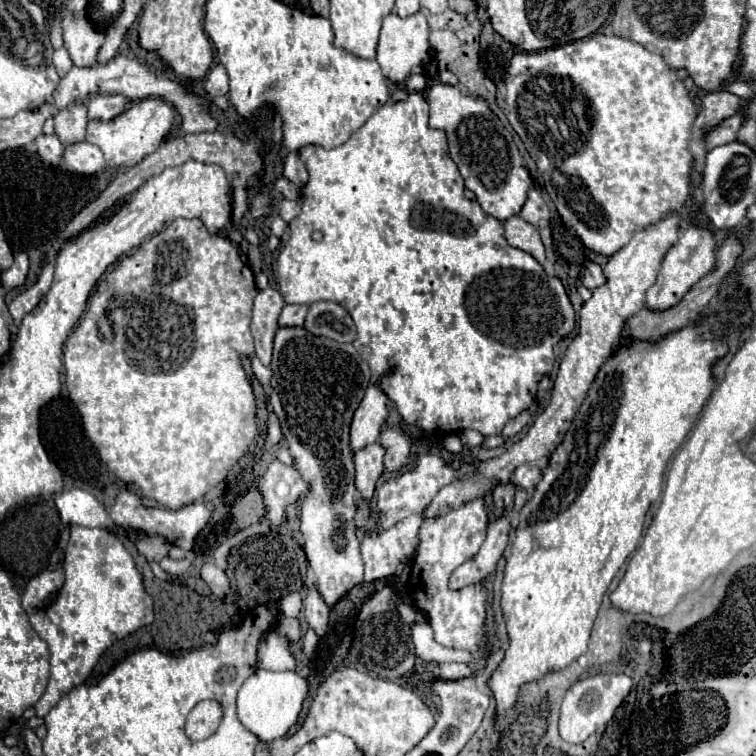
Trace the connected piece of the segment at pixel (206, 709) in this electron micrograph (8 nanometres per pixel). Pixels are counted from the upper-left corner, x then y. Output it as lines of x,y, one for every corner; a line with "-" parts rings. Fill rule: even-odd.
212,699
200,701
186,719
186,735
192,741
208,739
218,729
222,715
224,715
222,705
218,701
212,701

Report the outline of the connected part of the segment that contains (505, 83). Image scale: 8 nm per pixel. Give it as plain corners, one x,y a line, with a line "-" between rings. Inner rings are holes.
594,33
586,39
572,41
568,45
556,47
556,49
544,49
544,51
536,51
536,53
520,51
512,57
504,79
496,84
496,101
498,101
498,107
504,111
504,115
508,117
514,131
524,141
530,157
536,161
536,165
544,177
544,189
552,197
560,218
568,225
567,227
576,231
576,235
582,239
582,243
588,249
592,249
596,253
604,253
604,255
614,255
620,247
624,247
632,239
632,235
636,231
644,229
644,225
652,225
660,217
666,217
670,211
674,211
674,209
680,211
686,205
686,199
690,195
690,165
692,165
692,155
690,155
688,145
690,145
690,129
696,119
696,105
688,97
684,83
676,77
676,71
670,69
660,55
650,53
642,45
622,39
622,37
616,37
616,35
608,37
602,33
-
572,84
578,92
587,97
586,103
580,101
580,97
576,103
576,91
572,89
-
520,93
526,93
526,111
518,109

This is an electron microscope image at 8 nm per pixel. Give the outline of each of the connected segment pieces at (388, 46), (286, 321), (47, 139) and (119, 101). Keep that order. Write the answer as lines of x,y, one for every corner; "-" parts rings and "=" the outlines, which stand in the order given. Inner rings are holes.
420,11
410,17
398,17
396,13
390,13
384,17
376,61
386,79
396,81
396,83
404,81
410,75
412,67
420,65
420,61
426,55
428,55
428,23
=
286,305
278,317
280,327
300,327
308,313
306,305
=
52,133
52,135
38,135
34,139
36,145
36,153
40,155
42,161
50,163
50,165
58,165
60,157
64,153
64,145
60,143
60,139
=
96,95
88,101
90,121
110,121
124,111
128,99
124,95

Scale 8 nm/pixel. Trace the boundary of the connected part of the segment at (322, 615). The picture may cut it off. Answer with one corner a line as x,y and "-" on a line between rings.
310,585
310,587
306,589
304,615
306,615
308,625
316,631
316,635
318,635
318,637
324,637
324,633
328,631
330,609
328,609
328,605
324,605
324,599
320,597
320,593
316,591
314,585

